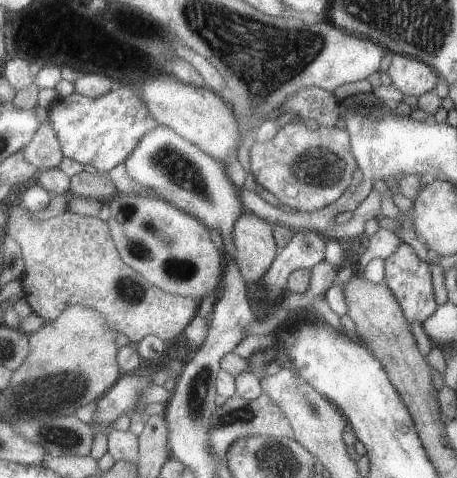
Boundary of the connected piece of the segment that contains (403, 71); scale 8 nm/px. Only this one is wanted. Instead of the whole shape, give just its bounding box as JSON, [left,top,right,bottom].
[387,54,438,97]

